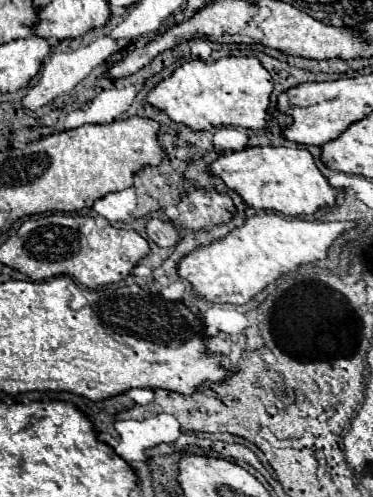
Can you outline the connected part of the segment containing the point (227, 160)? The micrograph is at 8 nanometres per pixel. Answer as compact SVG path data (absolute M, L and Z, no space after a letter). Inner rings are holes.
M245 148L221 154L209 164L209 174L221 178L247 206L255 210L275 210L289 218L315 214L321 208L333 206L337 194L317 170L313 156L305 148Z

